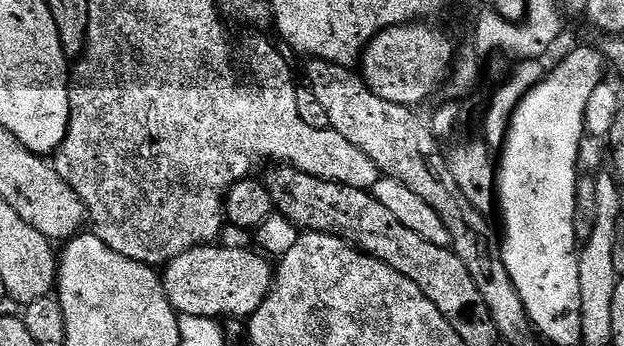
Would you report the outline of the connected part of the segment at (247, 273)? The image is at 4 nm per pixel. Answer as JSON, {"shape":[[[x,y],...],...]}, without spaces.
{"shape":[[[221,243],[198,245],[162,266],[163,287],[180,315],[216,319],[250,319],[273,288],[273,265],[250,248],[230,249]]]}

